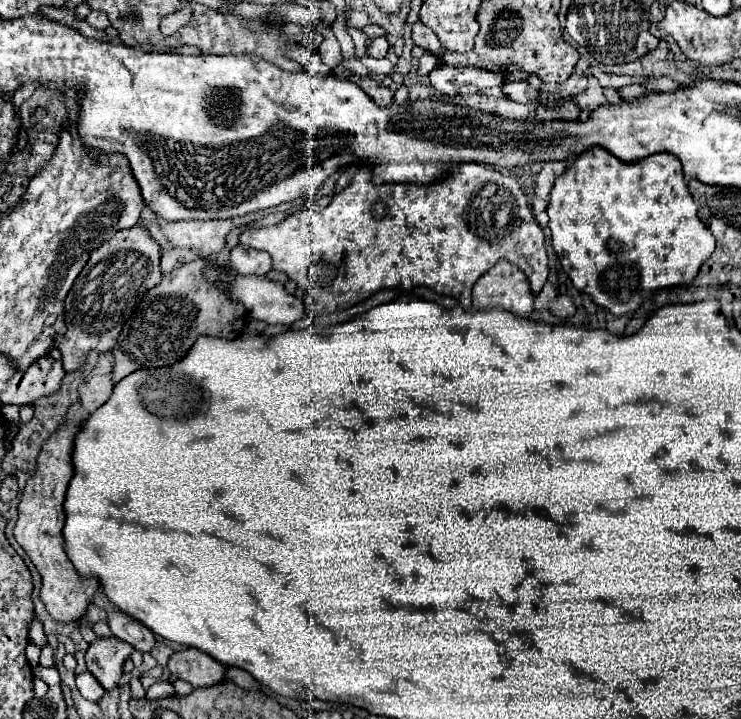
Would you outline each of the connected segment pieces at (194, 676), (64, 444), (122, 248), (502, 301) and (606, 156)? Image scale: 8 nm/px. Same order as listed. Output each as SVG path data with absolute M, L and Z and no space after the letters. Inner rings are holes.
M186 648L182 652L174 652L168 660L168 670L190 682L196 688L204 688L204 686L214 686L222 680L226 666L222 666L220 662L212 660L208 654L200 652L200 650L192 650Z
M60 426L56 434L44 444L40 456L38 456L38 468L36 474L26 482L22 500L18 504L18 522L14 528L14 538L16 542L26 550L28 558L36 566L36 570L42 576L42 590L40 590L40 600L44 602L48 614L62 622L78 622L80 618L86 616L88 606L92 604L100 584L94 578L80 578L74 564L70 562L66 550L64 550L64 536L62 536L62 526L64 526L64 496L68 482L72 478L72 442L76 436L78 428L76 426ZM80 580L80 586L78 586Z
M142 224L116 232L114 238L94 250L64 300L66 332L56 336L64 370L82 370L90 350L110 350L142 296L160 284L160 280L160 246Z
M500 260L492 266L472 290L472 304L476 310L504 308L520 318L530 318L534 300L536 296L528 278L508 260Z
M590 148L588 152L580 154L554 182L554 188L550 192L550 204L548 204L548 216L550 216L550 222L548 222L548 228L550 228L550 238L552 238L552 248L564 268L564 272L570 276L572 284L576 290L580 292L586 292L592 296L592 300L606 308L608 312L616 314L616 316L622 316L622 314L630 314L630 312L636 312L642 302L646 298L650 298L656 290L660 288L668 288L668 286L678 286L678 284L690 284L696 274L700 272L700 266L712 256L714 252L714 236L710 234L710 230L698 220L696 216L696 204L692 200L692 194L688 190L688 184L684 180L684 172L682 172L682 164L676 156L668 154L668 152L660 152L660 154L652 154L644 160L638 160L638 162L622 162L618 160L616 156L612 156L608 150L604 148Z

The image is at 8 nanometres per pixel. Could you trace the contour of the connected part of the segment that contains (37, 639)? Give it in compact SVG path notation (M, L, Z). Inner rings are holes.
M34 618L32 626L30 626L30 640L36 644L36 646L44 646L46 644L46 636L42 632L42 624L38 622L38 618Z

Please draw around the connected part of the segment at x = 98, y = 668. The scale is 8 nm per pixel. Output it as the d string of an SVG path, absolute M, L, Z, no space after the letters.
M98 638L86 652L86 666L98 684L110 692L118 686L122 664L132 652L134 648L120 638Z

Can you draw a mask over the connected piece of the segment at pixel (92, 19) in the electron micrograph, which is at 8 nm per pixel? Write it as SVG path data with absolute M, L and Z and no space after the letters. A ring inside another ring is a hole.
M92 10L92 12L86 16L86 22L88 22L90 26L94 26L96 30L106 30L106 28L110 26L108 18L106 18L104 12L100 12L100 10Z

